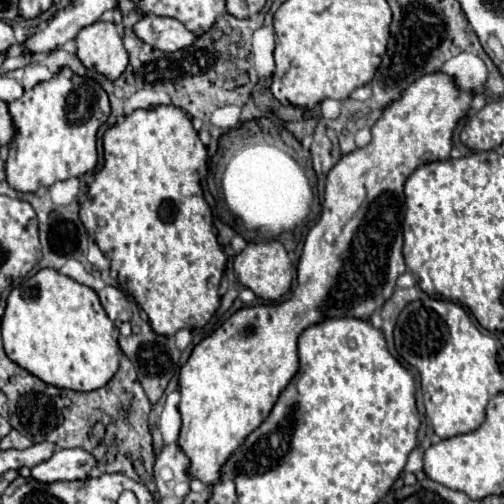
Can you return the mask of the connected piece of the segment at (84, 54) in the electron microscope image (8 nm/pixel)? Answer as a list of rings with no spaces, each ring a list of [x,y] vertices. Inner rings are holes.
[[[94,22],[82,28],[76,36],[78,58],[84,68],[96,70],[108,80],[116,80],[128,66],[128,54],[122,46],[122,36],[112,22]]]

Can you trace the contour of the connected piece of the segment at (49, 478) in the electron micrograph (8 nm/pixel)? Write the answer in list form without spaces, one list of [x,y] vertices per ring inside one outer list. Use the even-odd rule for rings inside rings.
[[[82,448],[56,450],[52,458],[32,468],[32,478],[44,484],[52,484],[60,480],[82,480],[92,472],[94,466],[96,466],[96,460]]]

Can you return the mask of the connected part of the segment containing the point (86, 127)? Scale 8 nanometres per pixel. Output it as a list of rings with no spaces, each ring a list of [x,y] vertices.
[[[64,68],[58,76],[36,84],[34,88],[26,90],[20,100],[10,104],[10,114],[14,120],[14,138],[10,142],[10,156],[6,160],[6,176],[8,184],[16,192],[36,192],[38,188],[50,188],[58,180],[68,180],[82,176],[96,168],[96,132],[108,120],[110,102],[102,86],[92,78],[80,78]]]

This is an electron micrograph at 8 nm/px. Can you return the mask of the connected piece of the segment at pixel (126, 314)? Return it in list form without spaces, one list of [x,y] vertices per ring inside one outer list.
[[[106,286],[106,288],[98,290],[98,298],[100,298],[106,314],[108,314],[112,320],[126,322],[126,320],[132,318],[130,302],[128,302],[128,298],[124,296],[122,290],[118,290],[118,288],[114,288],[114,286]]]

